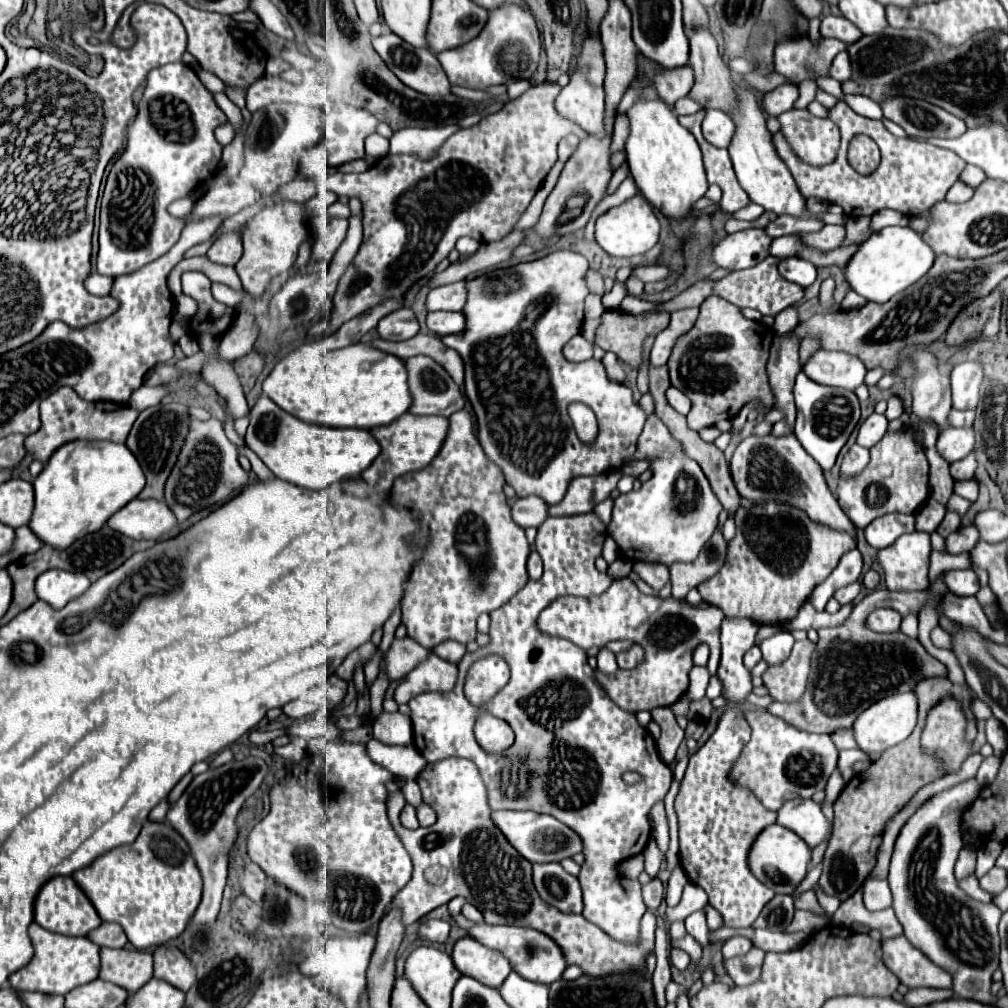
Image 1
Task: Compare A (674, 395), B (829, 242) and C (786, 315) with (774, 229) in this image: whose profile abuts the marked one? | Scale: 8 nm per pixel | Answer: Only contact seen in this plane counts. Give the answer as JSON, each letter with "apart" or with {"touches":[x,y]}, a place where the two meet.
{"A":"apart","B":{"touches":[812,232]},"C":"apart"}

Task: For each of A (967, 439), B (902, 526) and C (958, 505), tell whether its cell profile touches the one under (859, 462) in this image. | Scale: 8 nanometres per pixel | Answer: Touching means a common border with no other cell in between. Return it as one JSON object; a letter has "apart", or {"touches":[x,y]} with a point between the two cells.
{"A":"apart","B":"apart","C":"apart"}

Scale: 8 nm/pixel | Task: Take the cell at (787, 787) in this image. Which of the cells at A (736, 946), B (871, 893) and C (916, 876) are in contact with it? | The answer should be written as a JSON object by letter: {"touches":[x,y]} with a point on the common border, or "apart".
{"A":"apart","B":"apart","C":"apart"}

